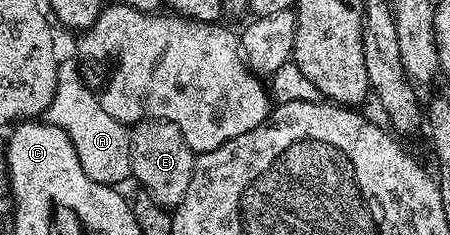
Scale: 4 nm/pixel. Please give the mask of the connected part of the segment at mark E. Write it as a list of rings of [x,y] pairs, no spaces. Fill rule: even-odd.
[[[144,118],[130,129],[131,176],[139,179],[157,203],[174,206],[185,194],[191,181],[196,153],[186,144],[181,130],[171,121]]]

